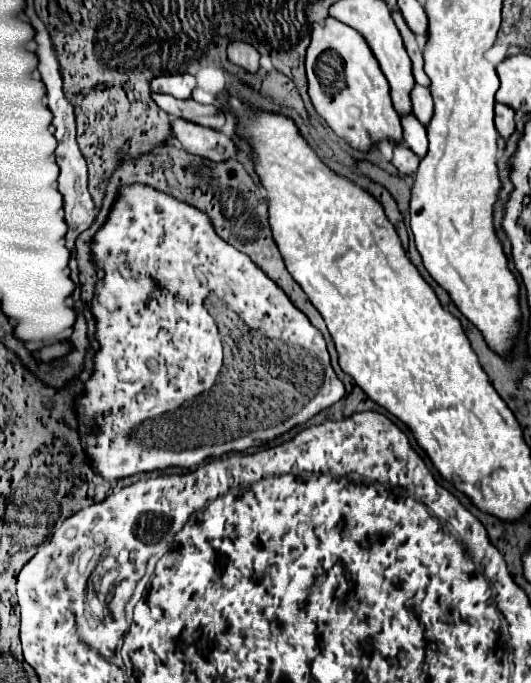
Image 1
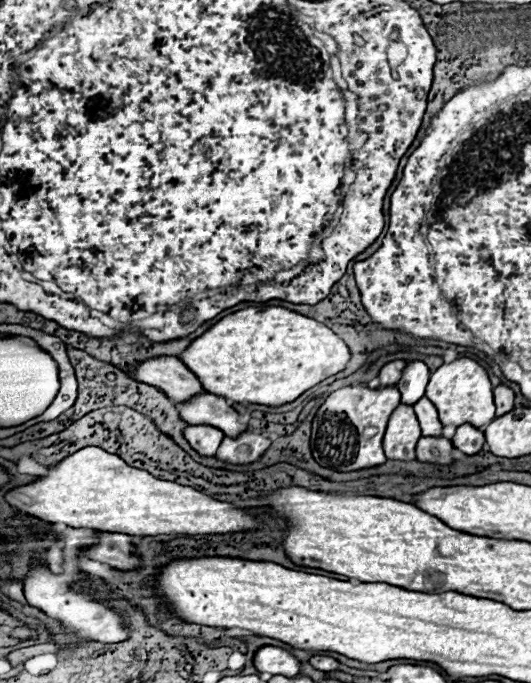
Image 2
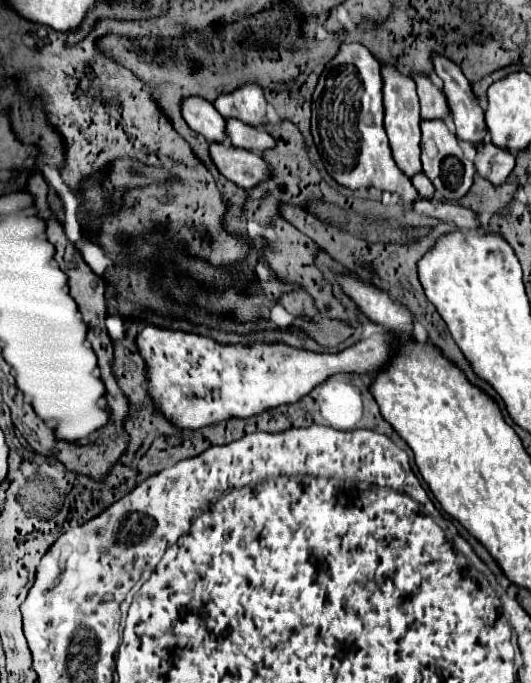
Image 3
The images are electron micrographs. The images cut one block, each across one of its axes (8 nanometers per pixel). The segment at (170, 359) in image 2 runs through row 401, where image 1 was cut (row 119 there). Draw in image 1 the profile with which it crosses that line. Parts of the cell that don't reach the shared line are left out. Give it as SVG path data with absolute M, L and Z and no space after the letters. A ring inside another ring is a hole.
M174 118L172 122L172 136L192 154L222 162L236 154L234 140L228 138L222 130L204 128L200 124L192 124L190 120Z

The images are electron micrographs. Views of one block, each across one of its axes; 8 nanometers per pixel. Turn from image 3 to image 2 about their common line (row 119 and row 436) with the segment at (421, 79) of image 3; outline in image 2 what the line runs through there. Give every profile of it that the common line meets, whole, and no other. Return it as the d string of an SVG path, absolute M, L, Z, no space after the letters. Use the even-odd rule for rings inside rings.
M422 436L416 446L416 458L420 462L436 462L436 464L450 464L454 458L450 456L452 452L452 442L444 436Z

